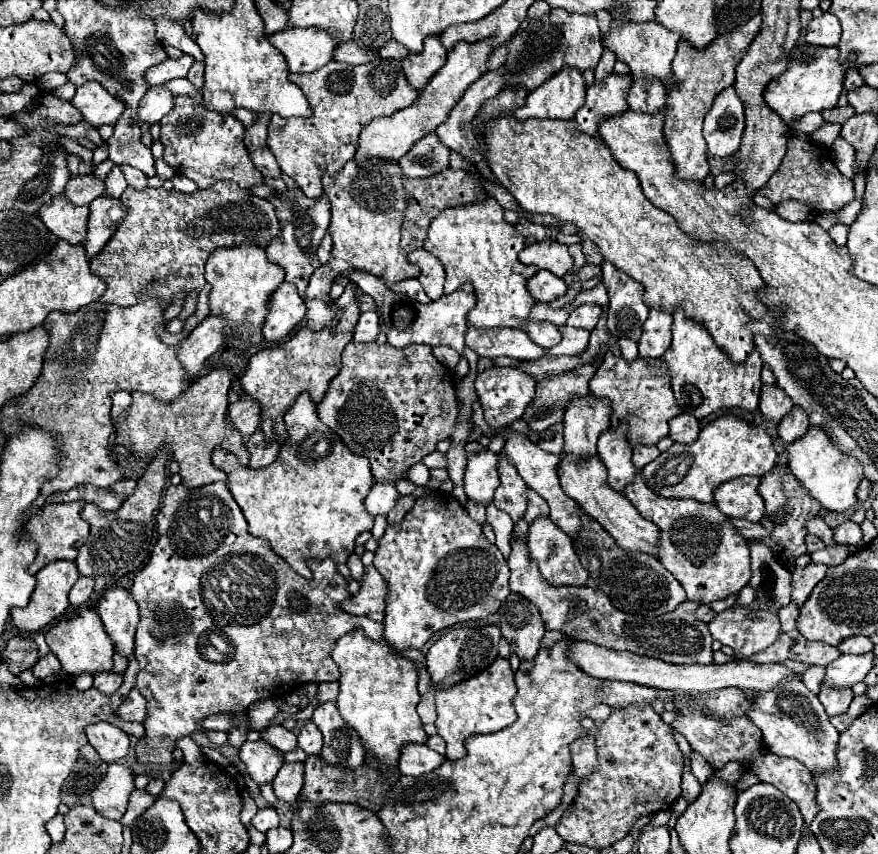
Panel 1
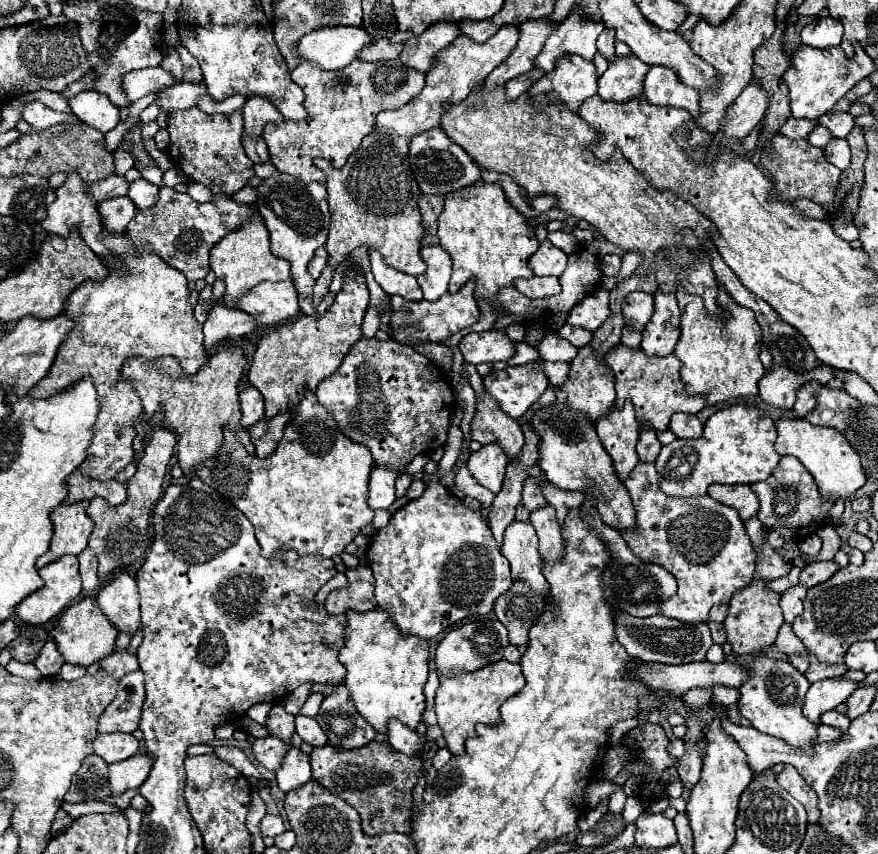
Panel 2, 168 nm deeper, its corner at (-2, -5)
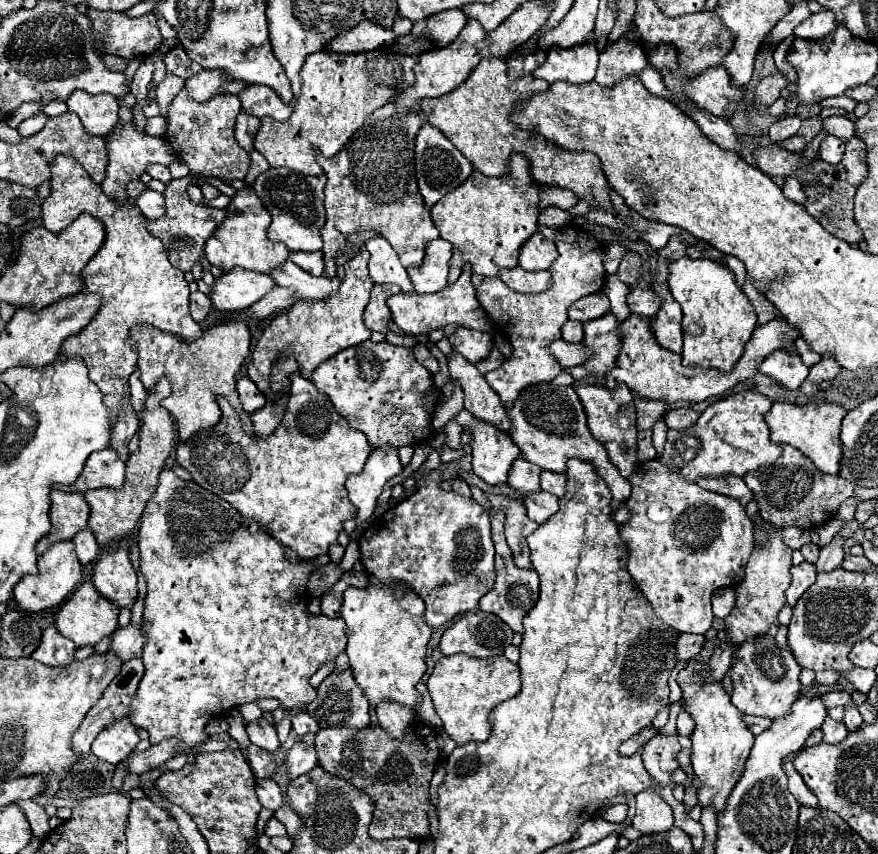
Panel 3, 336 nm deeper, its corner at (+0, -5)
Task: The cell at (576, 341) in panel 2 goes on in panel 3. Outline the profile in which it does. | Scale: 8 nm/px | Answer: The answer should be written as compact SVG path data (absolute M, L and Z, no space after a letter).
M566 321L562 327L562 339L568 343L580 343L584 337L580 321Z

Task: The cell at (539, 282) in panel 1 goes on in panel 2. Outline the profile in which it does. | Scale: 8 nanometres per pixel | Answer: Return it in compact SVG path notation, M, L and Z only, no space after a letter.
M530 277L530 279L516 279L514 287L526 295L528 299L544 299L560 293L558 277Z

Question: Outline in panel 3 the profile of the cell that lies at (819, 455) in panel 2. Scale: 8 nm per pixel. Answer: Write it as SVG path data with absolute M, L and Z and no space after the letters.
M772 403L772 409L766 413L766 423L770 427L770 439L778 445L792 445L802 455L810 457L818 471L828 475L838 475L840 459L842 459L842 441L838 439L840 423L846 415L846 409L832 403L808 403L808 405L792 405L792 403Z

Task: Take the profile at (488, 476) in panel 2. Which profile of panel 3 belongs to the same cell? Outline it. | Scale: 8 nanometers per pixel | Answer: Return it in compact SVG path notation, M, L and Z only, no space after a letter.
M466 409L454 419L472 433L472 471L490 485L506 483L510 467L520 455L514 441L494 425L474 419Z

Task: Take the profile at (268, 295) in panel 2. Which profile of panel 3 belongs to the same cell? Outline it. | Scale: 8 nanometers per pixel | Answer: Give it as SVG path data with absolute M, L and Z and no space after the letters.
M236 267L230 273L224 273L220 279L216 279L210 299L214 309L218 311L238 313L248 309L252 303L260 301L274 287L276 283L270 275Z

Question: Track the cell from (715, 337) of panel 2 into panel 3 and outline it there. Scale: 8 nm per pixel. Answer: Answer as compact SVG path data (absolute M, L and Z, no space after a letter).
M682 257L670 263L668 285L684 313L682 365L730 373L756 329L756 311L748 297L738 289L734 273L710 259Z

